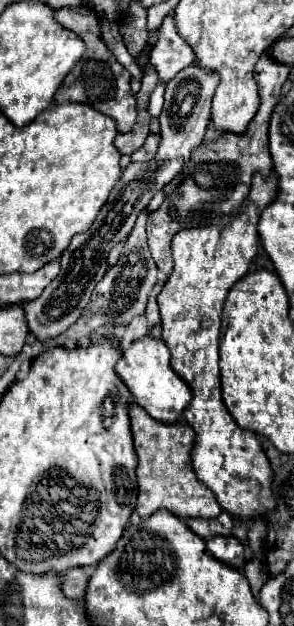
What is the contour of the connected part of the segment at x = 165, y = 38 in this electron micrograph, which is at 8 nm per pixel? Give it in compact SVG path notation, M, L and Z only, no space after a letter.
M172 16L164 18L160 26L160 42L156 42L150 52L150 64L158 74L158 84L148 100L148 112L152 118L156 118L162 110L166 84L192 62L192 48L176 34L176 26L172 26Z

